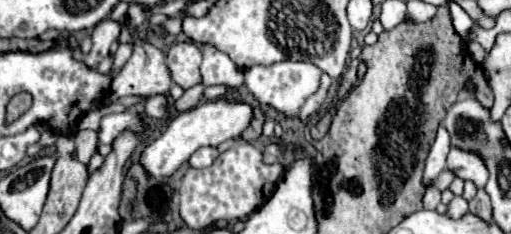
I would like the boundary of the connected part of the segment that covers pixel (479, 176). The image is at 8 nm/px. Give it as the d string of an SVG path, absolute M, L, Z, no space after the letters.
M453 147L447 157L447 167L461 179L471 179L477 187L483 187L487 183L487 163L479 159L479 155L471 151L459 151L459 147Z

